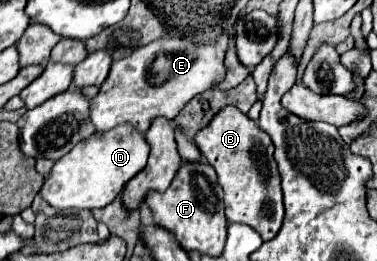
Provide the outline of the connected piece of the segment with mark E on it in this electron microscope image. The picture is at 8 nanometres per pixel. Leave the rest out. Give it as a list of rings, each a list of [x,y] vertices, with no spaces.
[[[222,34],[214,42],[192,42],[188,38],[158,38],[130,56],[112,62],[106,82],[100,86],[98,96],[92,100],[92,124],[104,132],[118,124],[130,122],[140,132],[146,132],[154,118],[162,116],[174,120],[180,110],[198,94],[216,88],[222,82],[226,68],[224,56],[230,36]]]

